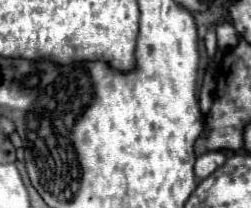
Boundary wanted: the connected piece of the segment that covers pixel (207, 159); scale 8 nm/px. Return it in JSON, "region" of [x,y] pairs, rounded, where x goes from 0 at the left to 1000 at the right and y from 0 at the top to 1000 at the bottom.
{"region":[[[833,726],[833,736],[801,745],[801,755],[785,755],[785,774],[777,774],[777,841],[793,861],[817,861],[825,841],[841,841],[888,784],[896,784],[896,736],[880,736],[880,726]]]}

